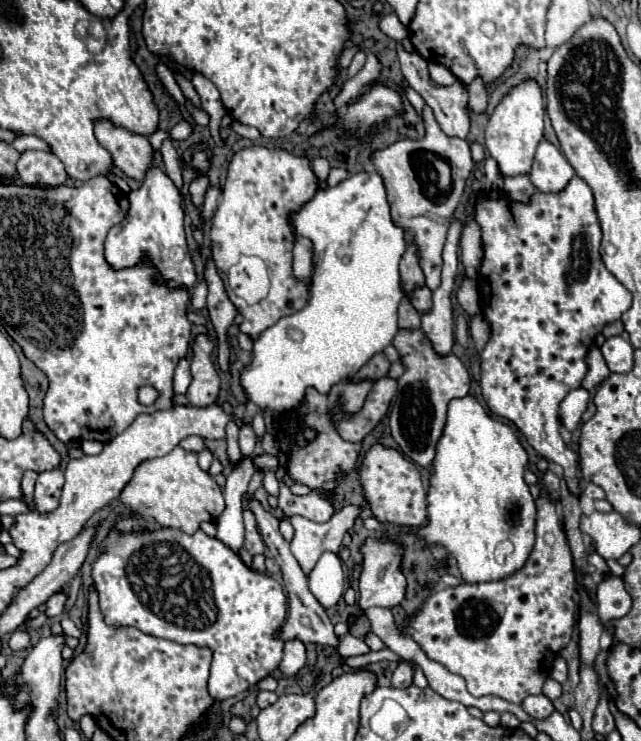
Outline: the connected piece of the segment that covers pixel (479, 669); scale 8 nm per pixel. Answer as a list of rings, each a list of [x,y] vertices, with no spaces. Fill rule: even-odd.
[[[546,491],[536,501],[538,517],[536,517],[536,545],[526,559],[526,563],[514,571],[512,575],[498,581],[484,583],[460,583],[456,587],[446,587],[434,591],[404,623],[404,633],[410,633],[412,639],[422,647],[422,651],[432,659],[442,663],[450,673],[464,677],[468,691],[474,697],[496,695],[510,703],[520,705],[520,701],[528,695],[542,693],[542,685],[550,675],[550,667],[560,651],[568,645],[574,627],[576,603],[572,599],[572,589],[576,587],[574,561],[562,531],[562,521],[556,515],[554,503],[548,499]],[[552,533],[554,543],[548,545],[544,535]]]

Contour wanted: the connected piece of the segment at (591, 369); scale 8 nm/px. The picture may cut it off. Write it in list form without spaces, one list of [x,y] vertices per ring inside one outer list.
[[[594,345],[590,351],[588,351],[588,357],[586,357],[586,365],[588,365],[588,373],[582,381],[582,387],[584,389],[592,389],[592,387],[598,387],[608,375],[610,375],[610,369],[606,367],[606,361],[600,353],[600,349]]]

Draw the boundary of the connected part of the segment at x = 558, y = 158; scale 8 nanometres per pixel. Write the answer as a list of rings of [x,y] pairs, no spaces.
[[[542,139],[536,149],[534,165],[532,165],[528,177],[540,191],[558,193],[574,177],[574,169],[566,161],[562,151],[558,151],[548,139]]]

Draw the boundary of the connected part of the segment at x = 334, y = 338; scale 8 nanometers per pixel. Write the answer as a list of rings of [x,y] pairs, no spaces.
[[[356,173],[330,189],[318,189],[316,195],[290,215],[296,235],[304,235],[314,245],[314,273],[310,279],[310,297],[306,307],[282,317],[262,331],[254,341],[254,363],[242,371],[246,397],[256,407],[274,411],[294,411],[304,403],[308,387],[326,395],[332,385],[350,379],[376,353],[382,353],[398,333],[398,305],[404,289],[398,275],[398,263],[406,251],[404,231],[392,223],[386,189],[378,173]]]

